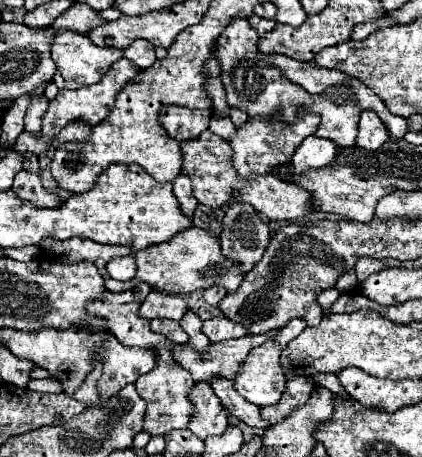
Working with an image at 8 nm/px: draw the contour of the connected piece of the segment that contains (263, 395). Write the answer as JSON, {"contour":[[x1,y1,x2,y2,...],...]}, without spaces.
{"contour":[[291,319,273,339,269,339,267,343,263,343,261,347,255,347,247,359,245,359,245,367,237,373,235,377,235,389,249,401,249,403,255,403,257,407,265,407,265,405,275,405,277,401,281,401,283,397,283,389,287,385,287,377,283,375,283,369,281,369,281,363,279,363,279,355,281,351,287,347,287,343,291,339,295,339,303,329,305,329,305,321,303,319]]}

